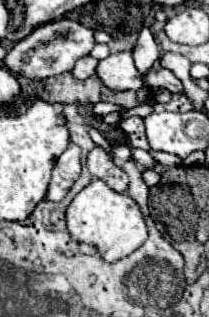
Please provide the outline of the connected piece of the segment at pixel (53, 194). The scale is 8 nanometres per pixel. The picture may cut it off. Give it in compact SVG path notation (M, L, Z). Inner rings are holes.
M70 143L68 149L58 157L58 161L54 165L52 181L50 181L50 189L48 189L46 199L62 201L66 197L72 183L80 175L80 167L82 167L80 157L82 157L82 149L76 143Z

